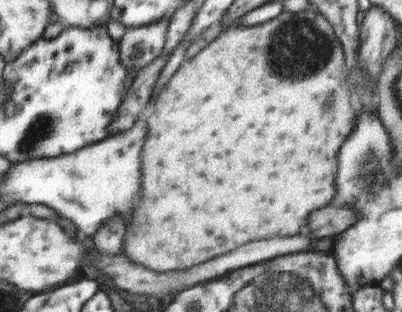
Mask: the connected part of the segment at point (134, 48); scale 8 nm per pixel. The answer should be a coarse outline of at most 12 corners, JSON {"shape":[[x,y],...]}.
{"shape":[[169,18],[126,27],[118,41],[133,79],[161,57]]}

